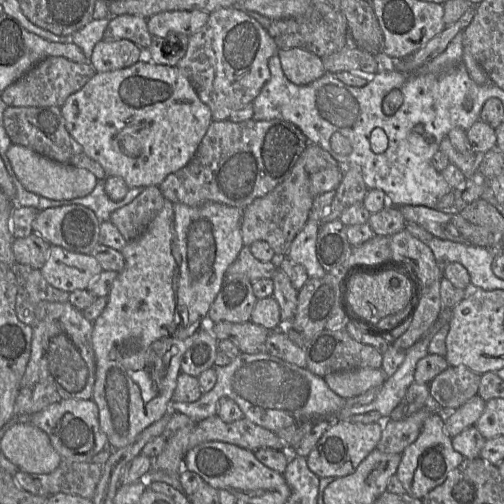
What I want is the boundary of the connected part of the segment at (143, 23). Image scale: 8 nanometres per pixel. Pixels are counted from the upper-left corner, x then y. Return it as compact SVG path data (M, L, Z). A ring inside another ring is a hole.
M124 14L110 16L103 39L108 41L125 39L133 42L140 48L147 49L151 44L152 38L153 36L148 31L146 18Z

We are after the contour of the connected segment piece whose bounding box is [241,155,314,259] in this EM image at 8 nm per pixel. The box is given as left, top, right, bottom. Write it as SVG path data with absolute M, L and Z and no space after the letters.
M302 155L289 176L265 196L255 199L243 210L241 234L243 244L266 241L276 254L276 259L287 256L290 245L309 218L313 197L309 193L309 174L305 170Z

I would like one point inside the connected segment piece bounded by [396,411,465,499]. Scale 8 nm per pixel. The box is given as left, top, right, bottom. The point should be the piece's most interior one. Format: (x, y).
(426, 463)

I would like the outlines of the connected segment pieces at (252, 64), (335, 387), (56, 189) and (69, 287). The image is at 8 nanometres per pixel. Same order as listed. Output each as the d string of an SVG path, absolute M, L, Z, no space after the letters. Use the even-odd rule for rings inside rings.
M223 8L210 13L207 23L189 36L185 56L176 67L210 108L213 121L222 121L252 104L270 78L268 61L278 50L268 31L246 11Z
M359 368L324 376L329 388L345 399L381 387L386 379L387 376L381 368Z
M12 143L6 155L22 186L44 198L65 200L84 197L93 191L98 181L87 169L60 164L23 145Z
M51 245L47 260L40 271L51 286L71 293L88 289L103 269L91 254L75 253Z

